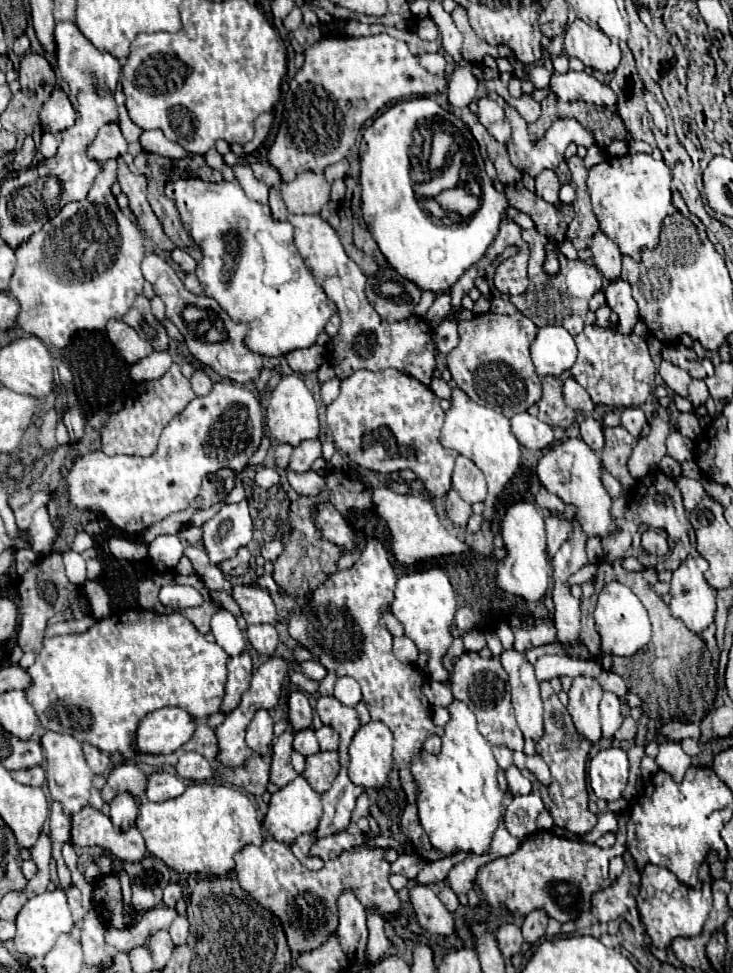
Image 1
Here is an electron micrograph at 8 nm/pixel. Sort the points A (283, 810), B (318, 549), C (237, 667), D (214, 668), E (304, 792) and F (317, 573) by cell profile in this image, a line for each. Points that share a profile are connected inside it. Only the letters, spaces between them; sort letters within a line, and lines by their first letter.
A E
B F
C
D

